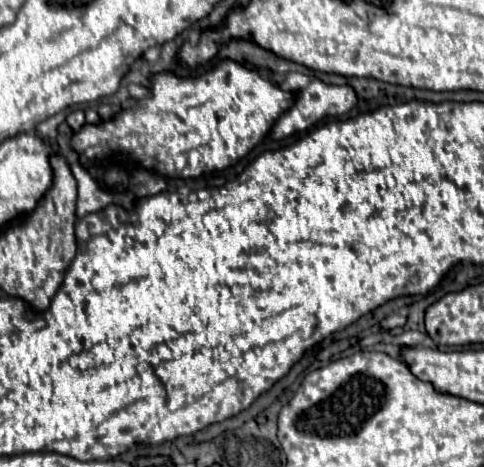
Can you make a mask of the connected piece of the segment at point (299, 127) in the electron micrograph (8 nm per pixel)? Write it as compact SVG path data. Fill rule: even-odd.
M312 79L310 85L302 91L294 91L294 105L284 111L278 121L274 123L272 131L270 131L270 137L280 141L280 139L286 139L294 133L300 133L300 131L306 131L310 127L314 127L318 121L322 121L324 117L338 117L338 115L344 115L348 113L352 107L356 105L356 95L352 91L352 87L338 87L338 85L328 85L328 83L322 83L320 79Z

